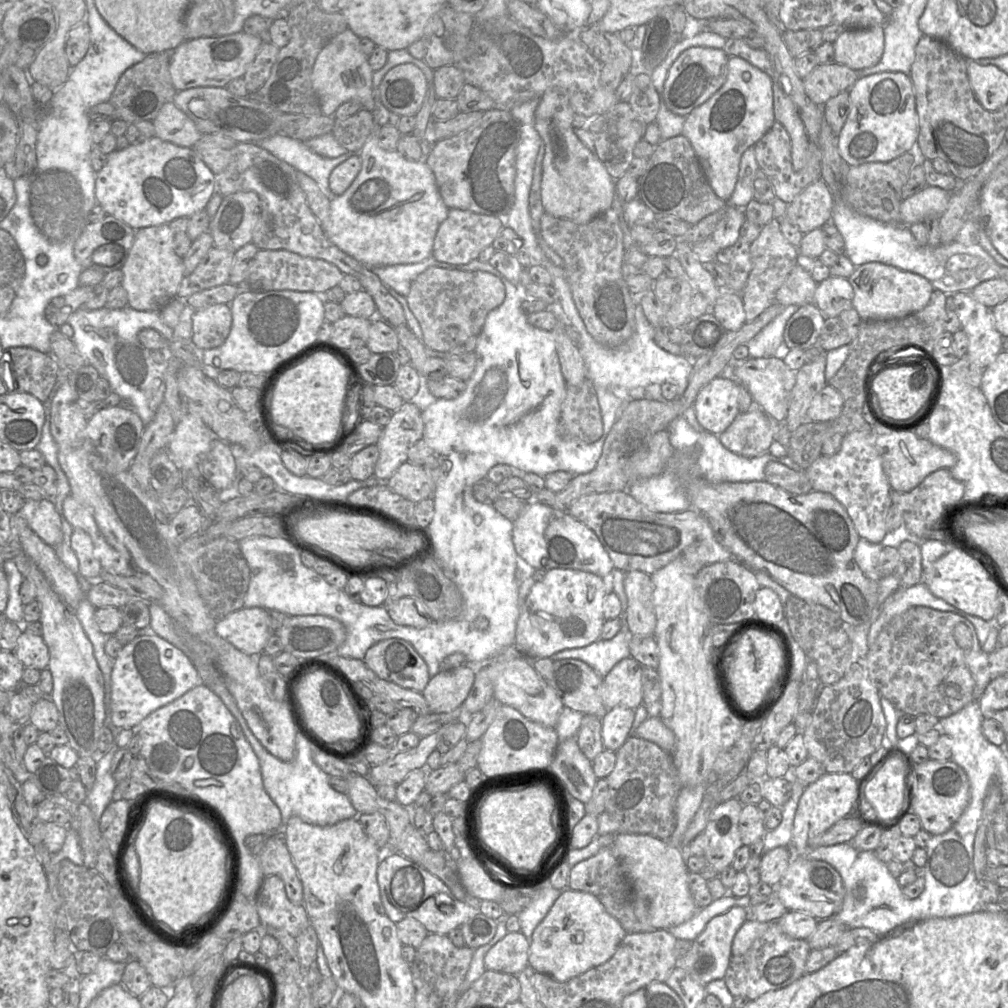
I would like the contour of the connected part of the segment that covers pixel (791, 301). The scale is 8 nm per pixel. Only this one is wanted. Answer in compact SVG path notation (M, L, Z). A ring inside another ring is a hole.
M797 264L777 290L775 301L782 306L814 303L816 287L811 273Z

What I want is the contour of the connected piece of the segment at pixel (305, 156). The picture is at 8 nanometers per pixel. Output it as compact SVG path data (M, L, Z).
M279 134L257 141L255 145L311 177L330 201L330 174L339 164L359 155L347 151L337 158L328 158L311 151L304 142Z

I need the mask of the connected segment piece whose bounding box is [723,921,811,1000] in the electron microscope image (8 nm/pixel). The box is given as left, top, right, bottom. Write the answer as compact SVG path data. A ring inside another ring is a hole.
M773 921L745 954L731 957L723 979L734 997L746 996L756 1000L769 991L782 989L802 978L806 974L805 965L810 952L811 948L805 939L789 937L777 921Z

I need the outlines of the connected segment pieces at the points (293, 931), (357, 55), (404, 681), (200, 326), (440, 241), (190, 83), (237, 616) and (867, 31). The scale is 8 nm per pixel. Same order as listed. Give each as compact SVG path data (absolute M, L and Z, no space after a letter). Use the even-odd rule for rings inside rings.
M276 875L265 876L255 899L255 906L263 927L283 929L291 936L297 937L310 925L303 904L293 904L288 899L282 879Z
M347 28L330 39L316 58L312 71L312 86L325 116L333 116L336 109L349 100L359 101L363 109L370 112L374 109L373 71L368 62L369 56L361 51L360 39Z
M402 639L377 642L366 651L363 661L379 678L419 693L430 680L425 661Z
M215 304L196 310L192 316L192 343L201 350L221 346L232 325L230 304Z
M450 209L447 218L437 230L432 257L439 262L448 264L468 264L477 259L487 246L492 245L494 239L505 226L505 218L468 210Z
M245 32L185 40L170 53L169 73L172 84L176 91L195 87L223 88L245 74L263 43L262 38Z
M243 607L218 620L215 632L247 655L261 654L270 636L267 610Z
M884 26L845 29L833 42L835 62L854 70L876 65L884 52Z

